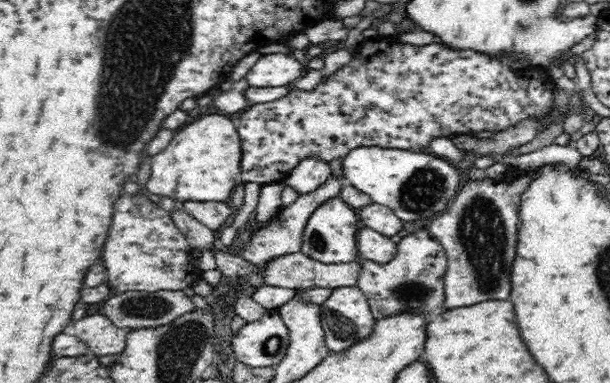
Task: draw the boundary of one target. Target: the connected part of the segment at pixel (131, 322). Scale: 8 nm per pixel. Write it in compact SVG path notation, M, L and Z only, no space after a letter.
M128 291L122 294L112 295L104 300L101 313L106 315L117 328L142 329L160 328L176 320L183 314L195 311L196 305L192 301L190 291L156 291L149 293L144 291Z

